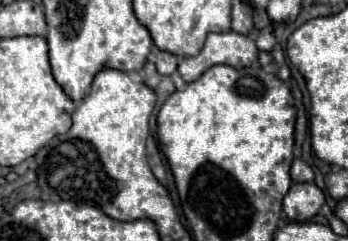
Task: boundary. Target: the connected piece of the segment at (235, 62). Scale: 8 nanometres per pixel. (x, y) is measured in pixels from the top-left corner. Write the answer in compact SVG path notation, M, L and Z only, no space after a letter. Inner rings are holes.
M229 30L221 34L209 34L203 50L193 58L183 58L179 62L177 72L185 82L193 82L215 64L243 68L255 60L257 60L255 42L245 34L237 34Z

